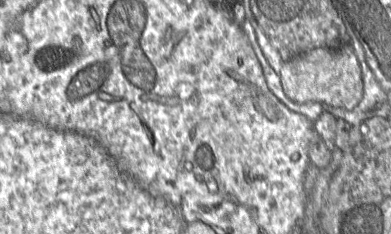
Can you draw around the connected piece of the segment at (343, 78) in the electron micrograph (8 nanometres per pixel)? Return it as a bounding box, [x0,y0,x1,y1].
[279,44,363,110]

